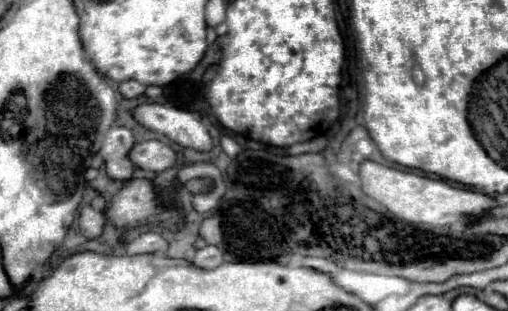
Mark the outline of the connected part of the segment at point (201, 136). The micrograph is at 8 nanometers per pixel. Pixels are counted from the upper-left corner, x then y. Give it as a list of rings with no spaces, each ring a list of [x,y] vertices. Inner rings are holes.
[[[144,103],[134,109],[134,117],[140,125],[166,135],[182,147],[190,147],[194,151],[210,151],[214,147],[208,129],[192,111],[184,111],[174,105]]]

